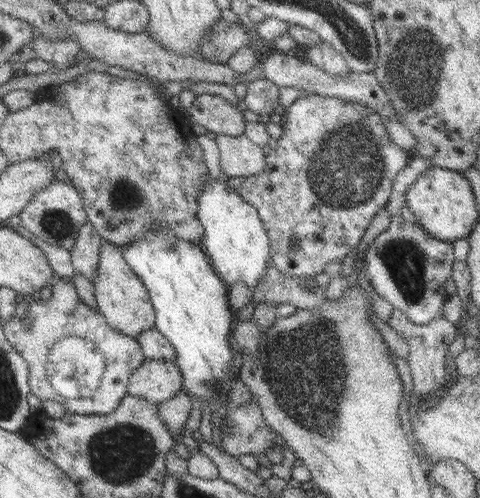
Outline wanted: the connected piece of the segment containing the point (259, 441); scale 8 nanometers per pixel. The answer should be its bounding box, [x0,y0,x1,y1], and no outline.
[218,397,297,482]

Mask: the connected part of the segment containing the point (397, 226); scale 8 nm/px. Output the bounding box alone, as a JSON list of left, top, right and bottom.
[364,215,455,324]

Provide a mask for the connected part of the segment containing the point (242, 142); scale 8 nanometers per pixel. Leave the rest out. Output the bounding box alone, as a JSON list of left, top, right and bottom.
[214,133,267,178]

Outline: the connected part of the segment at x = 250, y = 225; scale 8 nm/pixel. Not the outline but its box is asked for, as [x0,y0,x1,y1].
[197,174,271,290]

